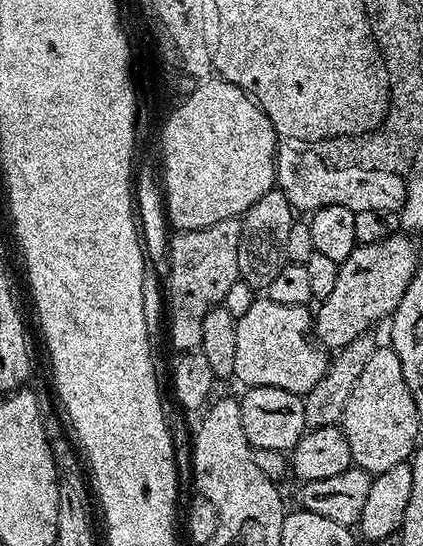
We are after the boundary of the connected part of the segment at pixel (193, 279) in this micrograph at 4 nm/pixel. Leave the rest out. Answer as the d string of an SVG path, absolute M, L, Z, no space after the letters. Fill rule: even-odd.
M239 218L217 220L217 224L209 224L209 228L181 230L172 233L167 247L167 334L171 337L171 346L175 352L195 352L201 347L201 324L205 324L205 316L214 306L225 300L229 288L240 281L237 268L237 244L241 244L242 221Z

